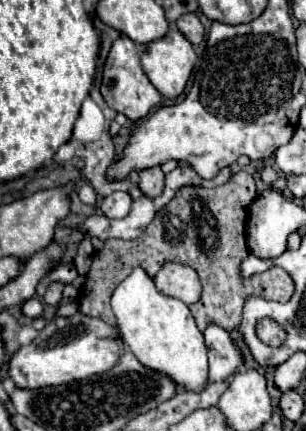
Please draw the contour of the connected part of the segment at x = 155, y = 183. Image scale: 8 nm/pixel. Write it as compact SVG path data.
M155 166L151 170L143 170L139 174L139 188L143 190L145 196L161 196L163 188L165 188L165 174L161 170L161 166Z

